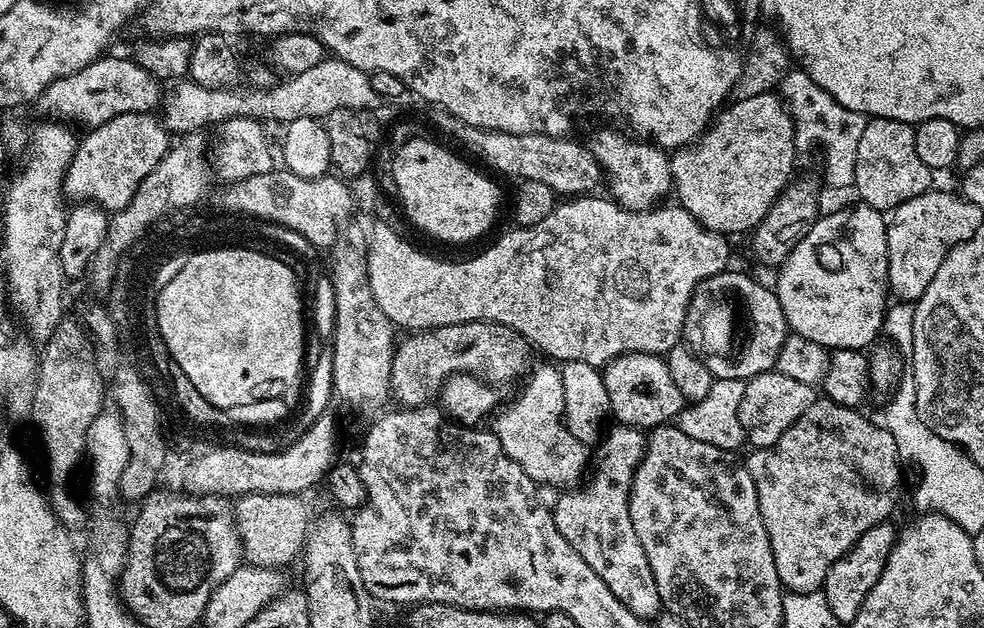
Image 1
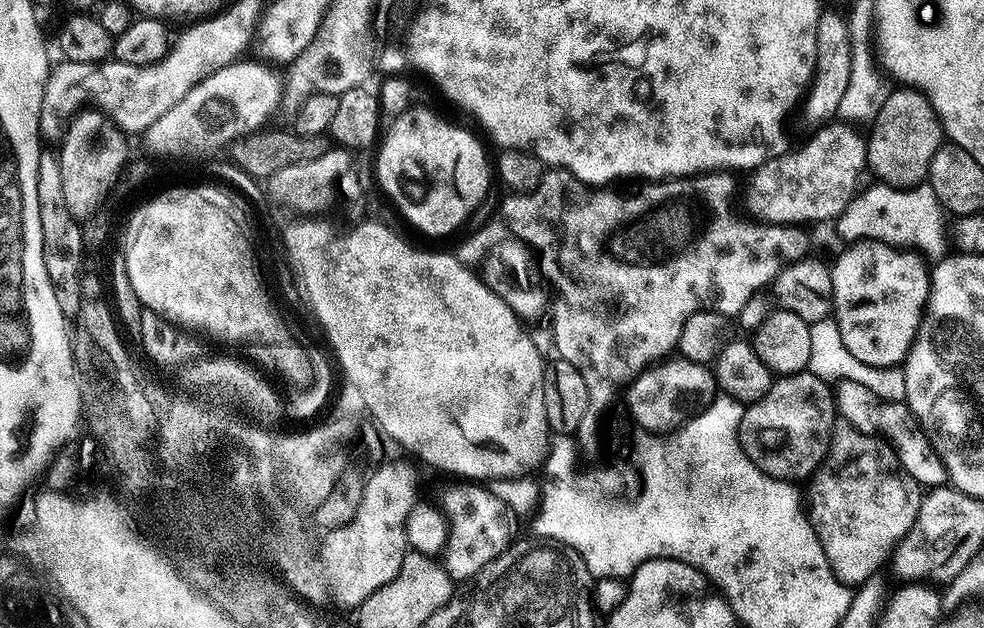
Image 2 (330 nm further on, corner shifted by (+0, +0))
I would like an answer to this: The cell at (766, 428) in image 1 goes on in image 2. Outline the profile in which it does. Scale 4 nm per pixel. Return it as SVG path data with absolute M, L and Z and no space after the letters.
M807 370L795 372L773 379L770 390L766 390L758 402L745 407L740 423L740 445L750 462L767 476L800 482L815 472L824 460L837 420L834 392L829 381Z

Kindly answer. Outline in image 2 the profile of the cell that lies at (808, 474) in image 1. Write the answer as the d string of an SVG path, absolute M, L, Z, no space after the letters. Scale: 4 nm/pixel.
M843 422L833 427L828 441L828 452L816 471L811 474L807 484L806 511L810 526L814 534L818 534L818 542L834 574L849 586L864 584L871 576L881 571L879 568L883 564L885 567L889 563L897 544L914 524L922 499L921 484L910 478L910 474L906 474L887 440L860 432L854 426Z

